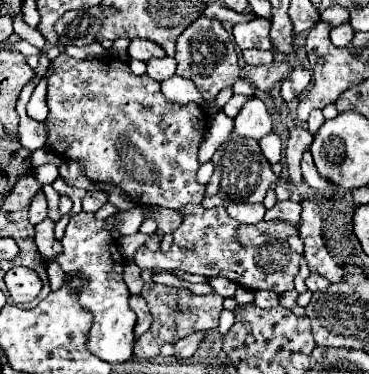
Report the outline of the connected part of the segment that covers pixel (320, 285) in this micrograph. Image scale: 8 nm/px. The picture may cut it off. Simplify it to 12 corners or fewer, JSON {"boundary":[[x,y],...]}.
{"boundary":[[317,273],[305,279],[309,291],[319,291],[329,285],[329,281]]}

